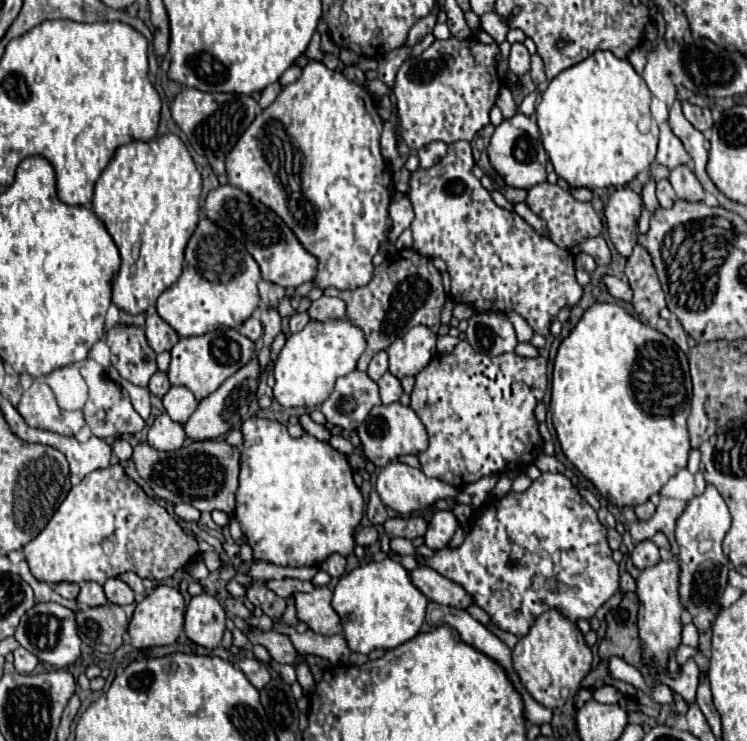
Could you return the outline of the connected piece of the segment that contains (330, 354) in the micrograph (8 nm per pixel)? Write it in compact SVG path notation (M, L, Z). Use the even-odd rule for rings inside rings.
M309 321L303 331L289 335L273 367L275 387L273 399L283 407L319 407L333 391L339 375L347 375L355 369L357 359L365 351L363 331L349 321Z

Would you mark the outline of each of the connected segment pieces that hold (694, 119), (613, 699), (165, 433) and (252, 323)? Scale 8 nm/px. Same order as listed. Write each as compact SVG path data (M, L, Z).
M683 101L682 111L685 113L685 117L687 117L699 131L707 131L707 129L713 127L713 117L711 117L711 111L709 111L709 109L695 107L695 105L691 105L689 101Z
M605 685L605 687L593 691L593 699L595 699L597 703L617 703L617 701L621 699L621 693L619 693L615 687Z
M161 413L159 417L155 417L147 437L147 443L151 447L155 447L157 451L175 451L183 445L183 441L185 441L183 425L171 421L167 413Z
M249 317L241 327L239 327L239 333L249 337L251 341L257 341L261 335L263 335L263 325L257 317Z

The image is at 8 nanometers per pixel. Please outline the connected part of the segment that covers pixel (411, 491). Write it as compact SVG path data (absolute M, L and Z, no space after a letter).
M389 463L381 469L379 477L377 477L377 483L375 483L375 489L383 501L383 505L391 507L393 511L397 513L413 513L413 511L421 511L425 507L429 507L433 501L437 499L447 499L447 497L453 497L457 491L455 487L439 481L439 479L429 479L421 469L417 467L409 467L405 463Z

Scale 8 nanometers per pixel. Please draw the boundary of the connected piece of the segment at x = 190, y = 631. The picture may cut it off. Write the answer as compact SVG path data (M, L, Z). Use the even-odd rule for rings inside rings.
M201 593L191 597L185 611L185 635L207 649L215 649L221 643L225 631L225 609L209 595Z

